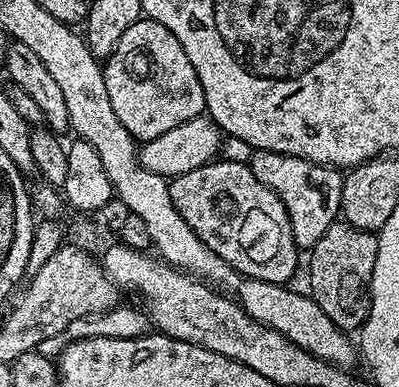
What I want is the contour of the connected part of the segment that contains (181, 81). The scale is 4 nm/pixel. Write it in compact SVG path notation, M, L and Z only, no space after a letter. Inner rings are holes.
M143 16L129 24L102 67L109 104L113 104L117 120L140 143L169 132L169 128L177 128L177 124L185 124L185 120L200 117L207 109L201 80L193 72L185 48L177 44L177 36L165 24L157 24L152 18Z

